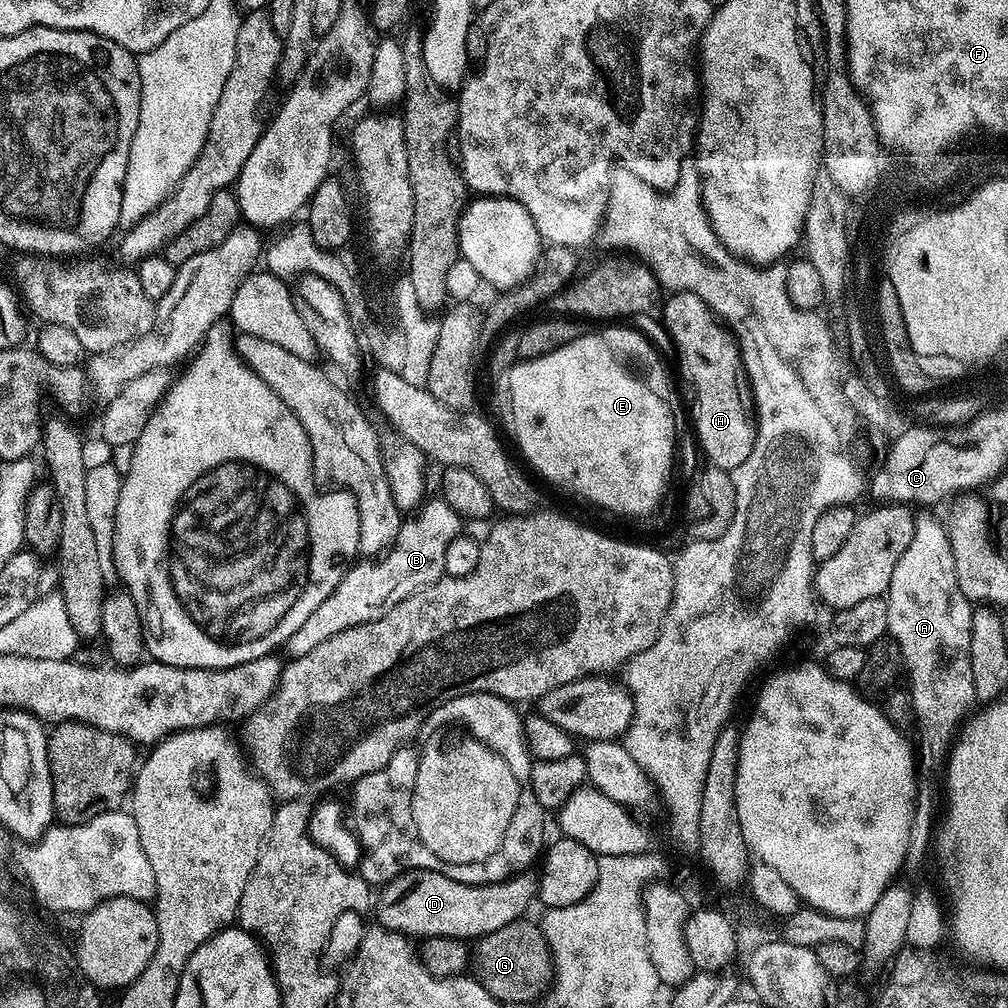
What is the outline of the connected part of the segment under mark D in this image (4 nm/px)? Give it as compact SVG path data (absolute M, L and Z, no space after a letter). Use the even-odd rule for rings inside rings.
M535 871L513 872L502 881L491 884L463 884L441 872L402 872L395 880L383 885L378 896L379 923L407 937L458 936L479 938L494 930L502 930L510 922L521 919L537 899L540 878Z

